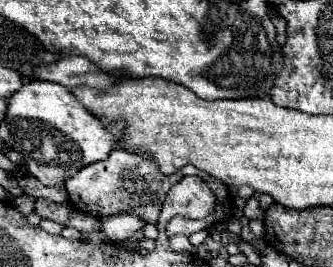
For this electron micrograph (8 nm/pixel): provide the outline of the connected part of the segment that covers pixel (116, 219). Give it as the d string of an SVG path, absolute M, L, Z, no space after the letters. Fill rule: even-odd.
M111 215L103 217L103 233L111 241L127 241L135 231L145 227L143 219L137 219L137 215Z

